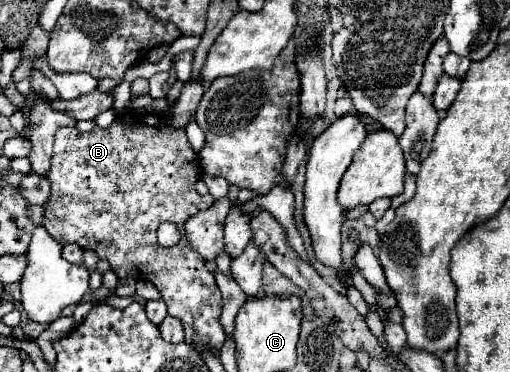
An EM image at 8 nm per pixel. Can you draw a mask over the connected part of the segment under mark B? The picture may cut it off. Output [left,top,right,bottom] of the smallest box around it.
[44,113,224,353]

